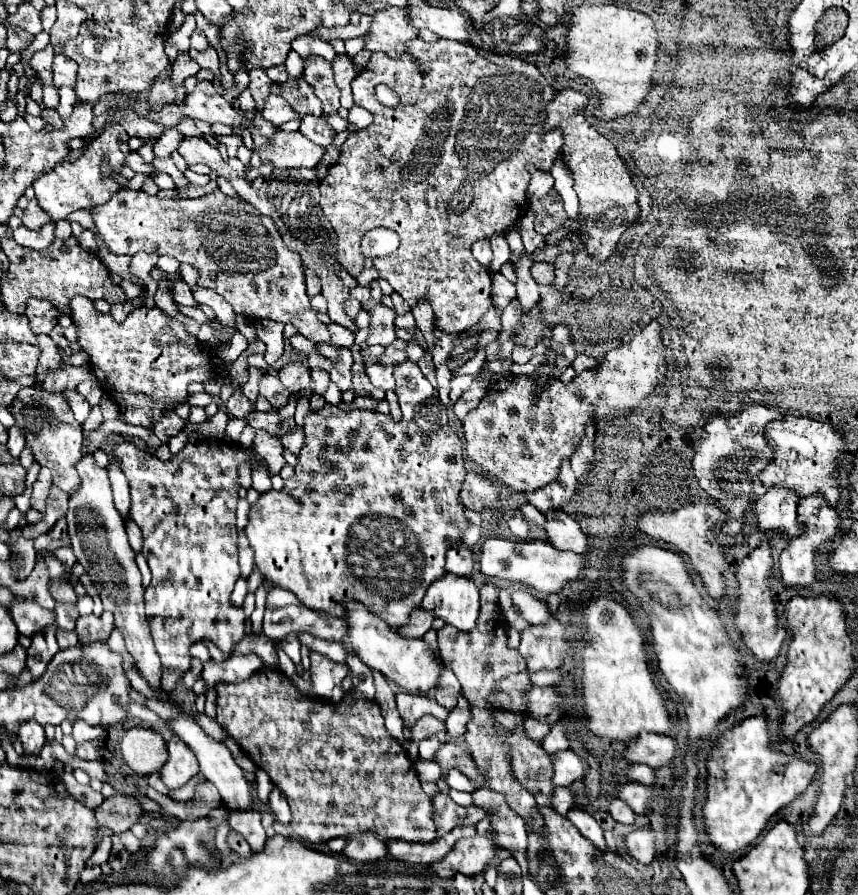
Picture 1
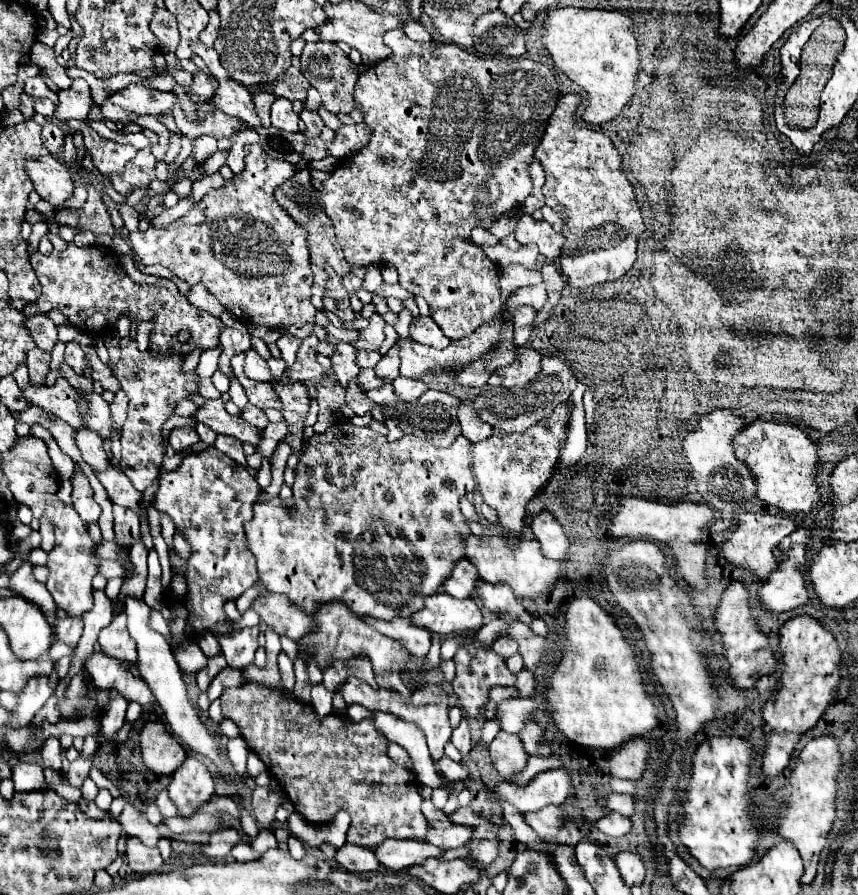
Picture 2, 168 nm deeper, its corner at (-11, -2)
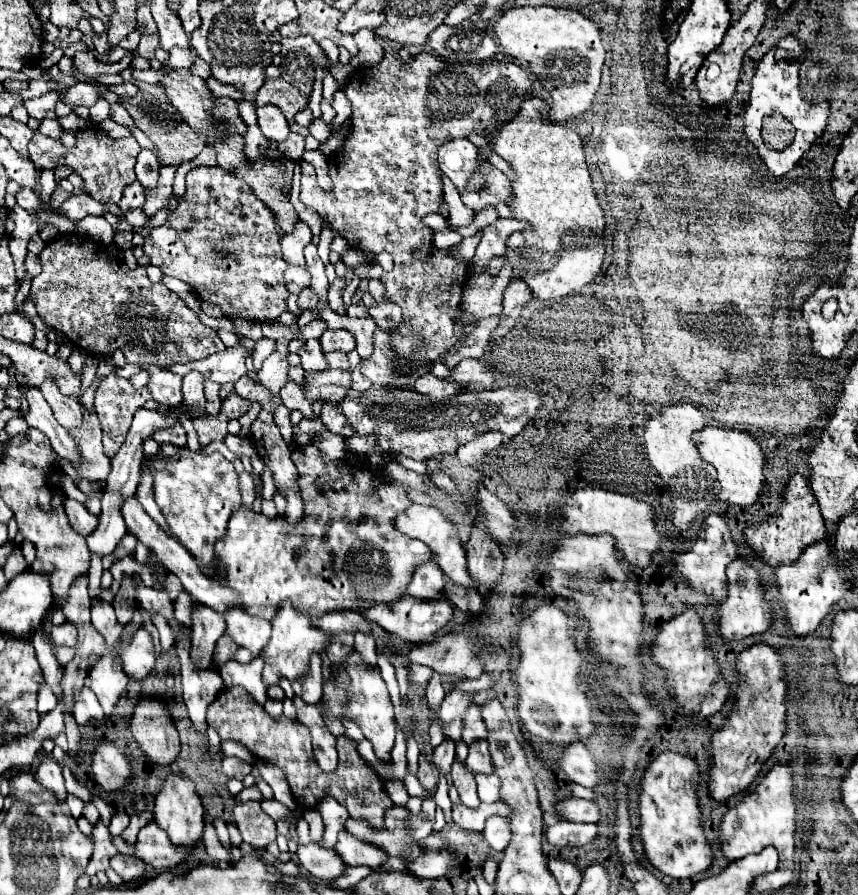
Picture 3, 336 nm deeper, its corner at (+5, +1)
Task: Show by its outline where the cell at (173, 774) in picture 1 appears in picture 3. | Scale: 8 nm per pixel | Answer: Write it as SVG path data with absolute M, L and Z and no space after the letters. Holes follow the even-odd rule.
M172 772L164 780L162 790L156 794L154 818L158 826L166 830L166 834L174 844L198 844L202 840L202 830L204 830L202 798L198 796L194 782L184 772Z

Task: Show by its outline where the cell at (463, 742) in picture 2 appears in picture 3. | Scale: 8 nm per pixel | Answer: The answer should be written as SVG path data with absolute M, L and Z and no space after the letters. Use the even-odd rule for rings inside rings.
M444 740L438 748L434 748L434 764L438 766L438 770L442 774L450 772L450 766L454 762L454 742L452 740Z

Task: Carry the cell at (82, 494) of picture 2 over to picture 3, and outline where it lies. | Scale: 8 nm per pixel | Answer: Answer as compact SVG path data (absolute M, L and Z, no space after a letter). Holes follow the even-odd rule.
M64 498L64 510L68 514L68 520L72 522L72 528L76 532L80 532L82 536L88 536L94 528L96 528L96 516L90 514L86 510L86 506L82 506L78 500L72 498Z

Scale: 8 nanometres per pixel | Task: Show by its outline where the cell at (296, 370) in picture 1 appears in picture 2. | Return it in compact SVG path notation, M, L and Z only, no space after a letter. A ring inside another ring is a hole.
M274 383L274 391L282 403L280 411L284 415L284 421L288 423L288 433L284 441L294 449L294 453L302 453L302 429L310 407L308 389L304 383Z

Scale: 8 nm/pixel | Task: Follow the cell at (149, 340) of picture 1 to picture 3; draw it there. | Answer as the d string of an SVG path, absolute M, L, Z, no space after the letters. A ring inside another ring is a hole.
M114 370L104 378L104 382L100 382L100 386L96 388L94 406L102 424L104 454L108 458L112 458L116 450L120 450L134 412L142 408L144 402L150 398L152 394L148 388L134 390L130 380L120 378Z

